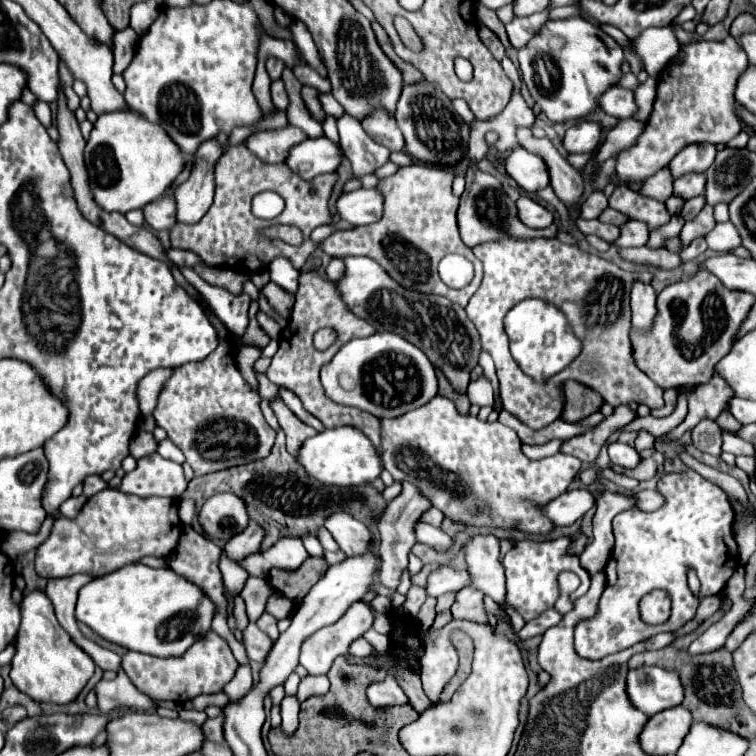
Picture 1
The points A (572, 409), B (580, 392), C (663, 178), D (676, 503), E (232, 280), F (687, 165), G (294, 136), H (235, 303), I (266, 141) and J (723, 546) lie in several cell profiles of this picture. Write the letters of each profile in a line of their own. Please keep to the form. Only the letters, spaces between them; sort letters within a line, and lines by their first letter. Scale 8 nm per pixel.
A B
C
D J
E
F
G I
H

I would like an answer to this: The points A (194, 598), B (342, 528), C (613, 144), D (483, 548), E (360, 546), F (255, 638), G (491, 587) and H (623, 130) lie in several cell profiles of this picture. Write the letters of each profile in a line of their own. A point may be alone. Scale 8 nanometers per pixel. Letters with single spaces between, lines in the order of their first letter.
A
B E
C H
D G
F

